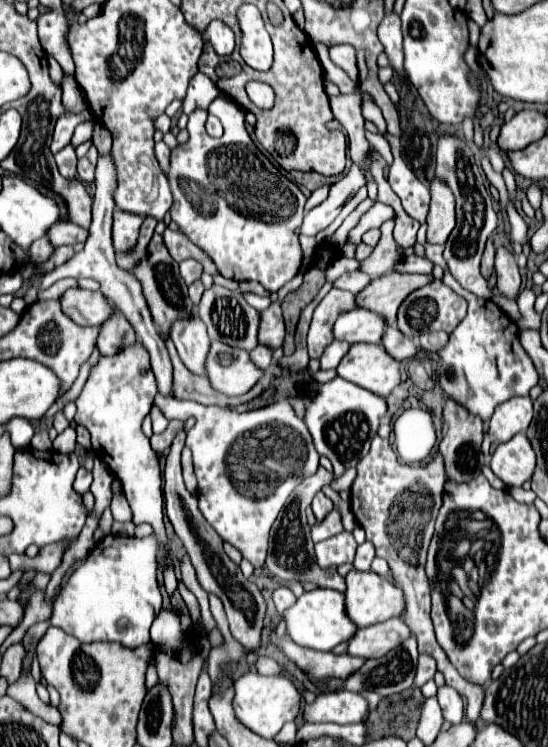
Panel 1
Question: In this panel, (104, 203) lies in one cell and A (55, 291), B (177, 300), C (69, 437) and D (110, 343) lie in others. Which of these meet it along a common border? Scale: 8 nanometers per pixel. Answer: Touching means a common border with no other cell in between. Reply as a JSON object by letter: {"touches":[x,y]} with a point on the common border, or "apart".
{"A":{"touches":[58,280]},"B":{"touches":[147,304]},"C":"apart","D":{"touches":[129,323]}}

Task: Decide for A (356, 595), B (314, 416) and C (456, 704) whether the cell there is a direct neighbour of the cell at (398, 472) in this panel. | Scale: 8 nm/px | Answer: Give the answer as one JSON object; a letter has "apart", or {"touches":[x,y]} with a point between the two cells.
{"A":{"touches":[403,594]},"B":{"touches":[368,450]},"C":{"touches":[460,695]}}

